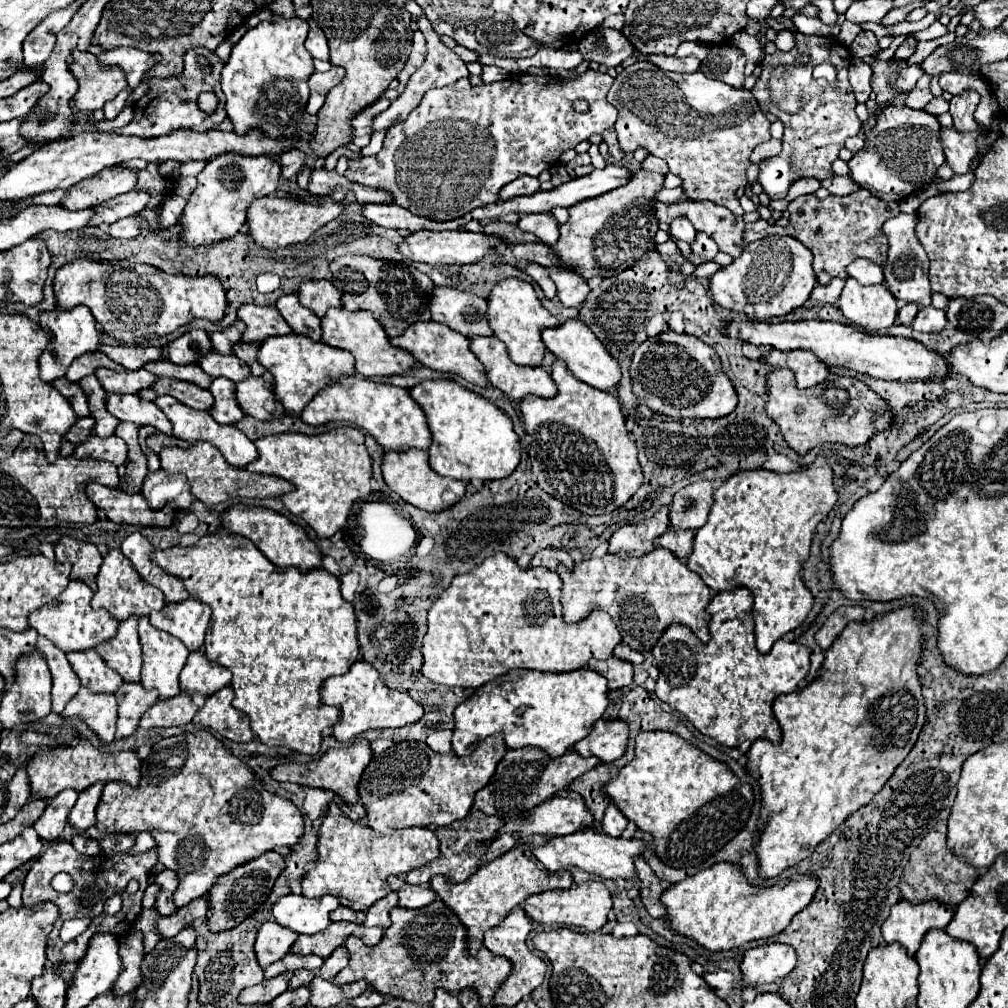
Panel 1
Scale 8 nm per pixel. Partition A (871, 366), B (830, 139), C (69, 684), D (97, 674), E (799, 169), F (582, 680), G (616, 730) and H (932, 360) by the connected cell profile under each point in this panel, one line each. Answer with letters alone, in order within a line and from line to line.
A H
B E
C
D
F
G

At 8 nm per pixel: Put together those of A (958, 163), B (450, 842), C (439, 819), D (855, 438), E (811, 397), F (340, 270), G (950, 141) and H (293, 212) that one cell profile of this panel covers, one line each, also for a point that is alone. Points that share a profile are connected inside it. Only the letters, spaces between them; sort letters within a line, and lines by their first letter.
A G
B
C
D E
F
H

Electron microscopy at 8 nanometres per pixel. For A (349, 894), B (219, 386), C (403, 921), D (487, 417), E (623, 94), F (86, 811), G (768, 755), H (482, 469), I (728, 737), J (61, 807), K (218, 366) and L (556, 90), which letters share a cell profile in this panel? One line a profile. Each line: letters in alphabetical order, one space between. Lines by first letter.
A
B
C
D H
E
F
G
I
J
K
L

